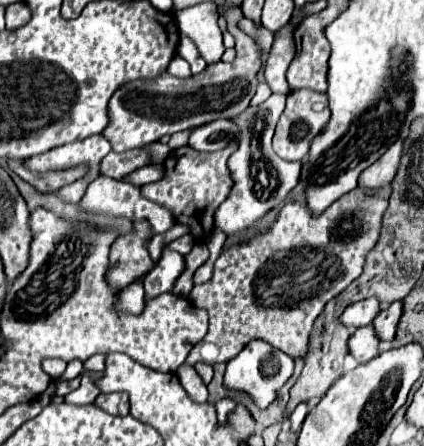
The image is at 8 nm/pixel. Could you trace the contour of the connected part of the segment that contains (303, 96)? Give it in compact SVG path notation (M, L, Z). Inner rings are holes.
M300 89L300 91L290 93L286 101L286 109L276 125L276 133L272 141L276 155L286 161L302 161L308 153L310 141L320 133L320 129L326 125L328 119L330 119L330 109L328 109L328 99L324 93L316 93L310 89Z

